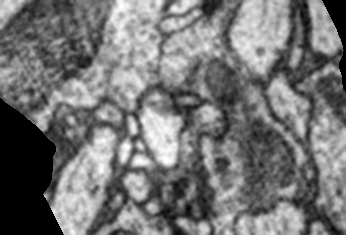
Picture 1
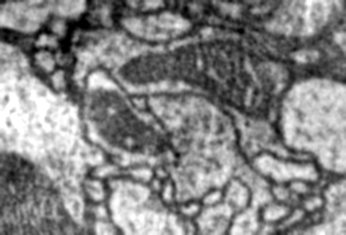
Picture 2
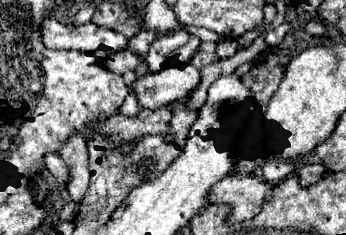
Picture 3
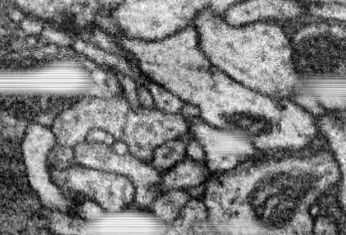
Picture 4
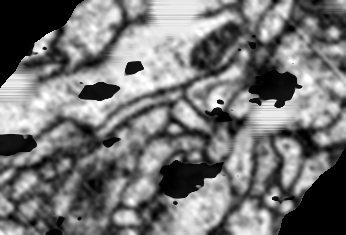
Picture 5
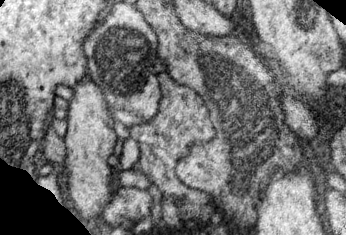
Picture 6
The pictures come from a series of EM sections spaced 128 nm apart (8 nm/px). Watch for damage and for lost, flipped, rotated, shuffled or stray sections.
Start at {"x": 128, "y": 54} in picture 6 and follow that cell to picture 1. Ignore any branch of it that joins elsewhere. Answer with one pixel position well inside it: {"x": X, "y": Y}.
{"x": 160, "y": 124}

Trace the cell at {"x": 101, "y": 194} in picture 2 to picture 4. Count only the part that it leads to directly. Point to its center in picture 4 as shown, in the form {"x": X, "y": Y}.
{"x": 171, "y": 154}

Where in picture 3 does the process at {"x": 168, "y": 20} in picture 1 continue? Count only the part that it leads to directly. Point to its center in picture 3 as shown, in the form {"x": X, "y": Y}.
{"x": 75, "y": 151}

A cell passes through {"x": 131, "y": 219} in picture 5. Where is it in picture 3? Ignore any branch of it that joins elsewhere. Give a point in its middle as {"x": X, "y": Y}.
{"x": 56, "y": 165}

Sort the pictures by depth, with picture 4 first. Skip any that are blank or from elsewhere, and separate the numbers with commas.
4, 5, 3, 1, 2, 6

